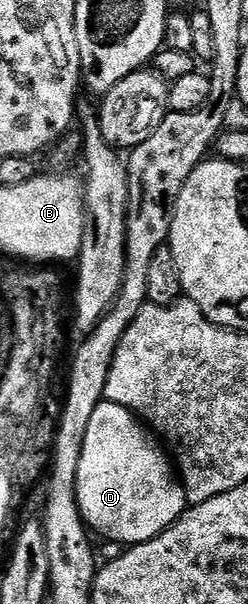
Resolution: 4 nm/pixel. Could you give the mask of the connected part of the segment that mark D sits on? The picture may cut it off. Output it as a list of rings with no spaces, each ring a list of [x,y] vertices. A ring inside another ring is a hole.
[[[103,402],[96,406],[96,410],[92,410],[88,430],[82,439],[78,467],[78,505],[82,511],[82,519],[95,533],[98,531],[102,538],[117,540],[127,546],[155,540],[172,527],[188,507],[186,492],[172,467],[171,457],[165,451],[162,453],[156,445],[150,444],[145,431],[147,429],[133,412],[119,404]]]

